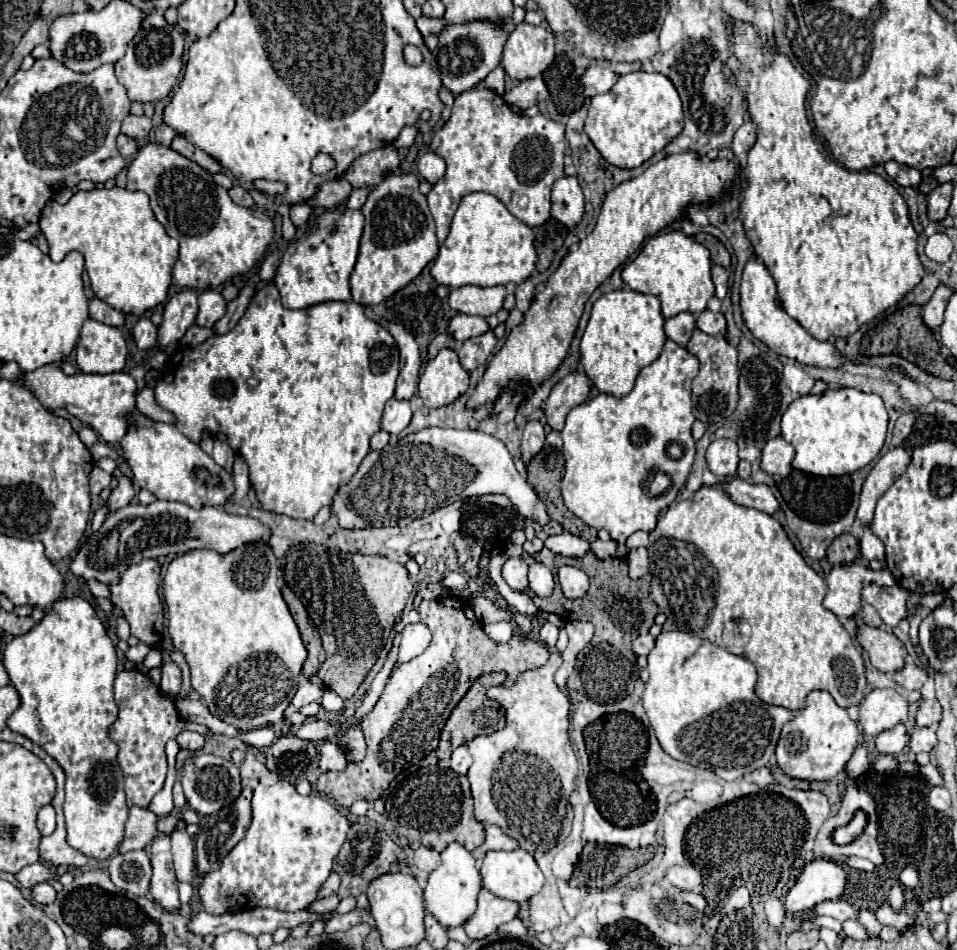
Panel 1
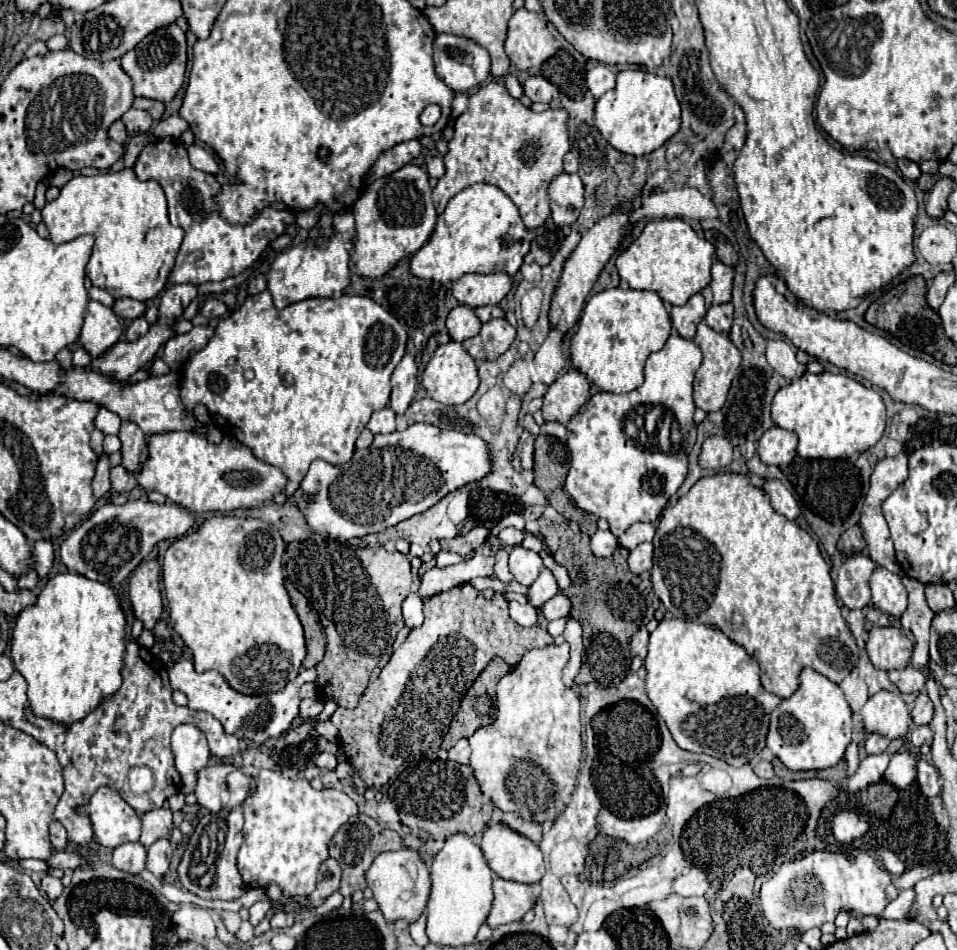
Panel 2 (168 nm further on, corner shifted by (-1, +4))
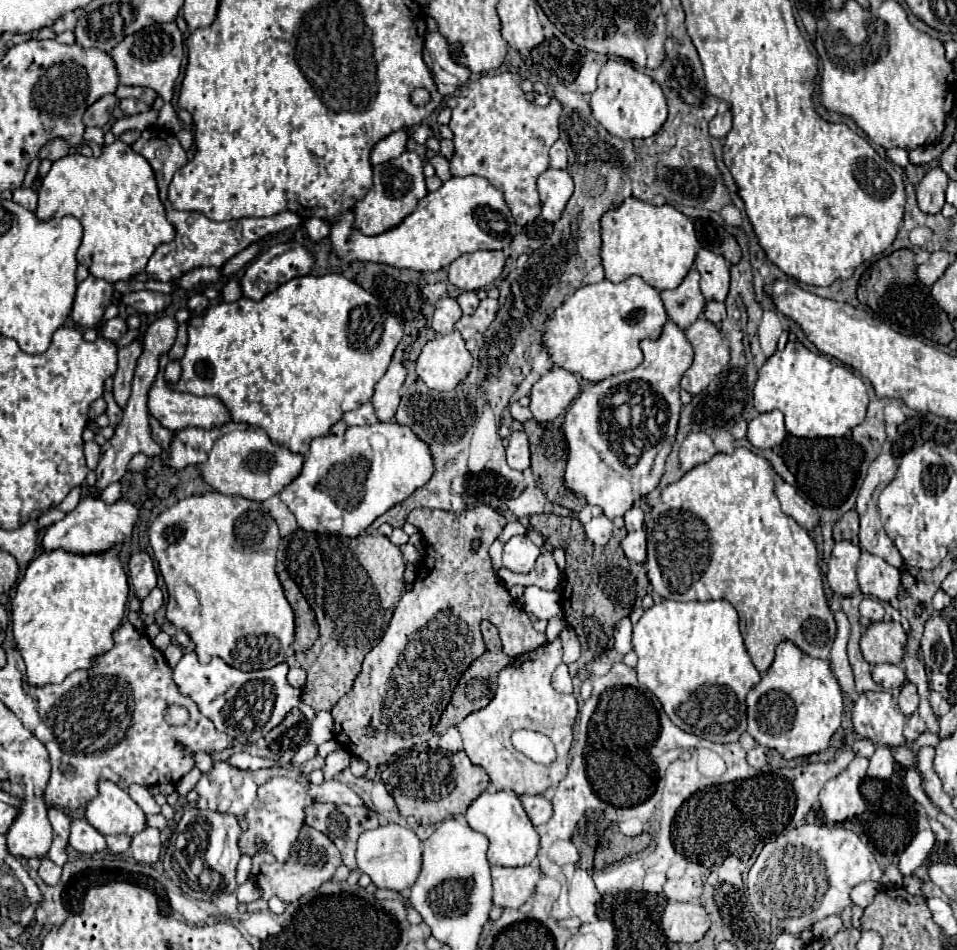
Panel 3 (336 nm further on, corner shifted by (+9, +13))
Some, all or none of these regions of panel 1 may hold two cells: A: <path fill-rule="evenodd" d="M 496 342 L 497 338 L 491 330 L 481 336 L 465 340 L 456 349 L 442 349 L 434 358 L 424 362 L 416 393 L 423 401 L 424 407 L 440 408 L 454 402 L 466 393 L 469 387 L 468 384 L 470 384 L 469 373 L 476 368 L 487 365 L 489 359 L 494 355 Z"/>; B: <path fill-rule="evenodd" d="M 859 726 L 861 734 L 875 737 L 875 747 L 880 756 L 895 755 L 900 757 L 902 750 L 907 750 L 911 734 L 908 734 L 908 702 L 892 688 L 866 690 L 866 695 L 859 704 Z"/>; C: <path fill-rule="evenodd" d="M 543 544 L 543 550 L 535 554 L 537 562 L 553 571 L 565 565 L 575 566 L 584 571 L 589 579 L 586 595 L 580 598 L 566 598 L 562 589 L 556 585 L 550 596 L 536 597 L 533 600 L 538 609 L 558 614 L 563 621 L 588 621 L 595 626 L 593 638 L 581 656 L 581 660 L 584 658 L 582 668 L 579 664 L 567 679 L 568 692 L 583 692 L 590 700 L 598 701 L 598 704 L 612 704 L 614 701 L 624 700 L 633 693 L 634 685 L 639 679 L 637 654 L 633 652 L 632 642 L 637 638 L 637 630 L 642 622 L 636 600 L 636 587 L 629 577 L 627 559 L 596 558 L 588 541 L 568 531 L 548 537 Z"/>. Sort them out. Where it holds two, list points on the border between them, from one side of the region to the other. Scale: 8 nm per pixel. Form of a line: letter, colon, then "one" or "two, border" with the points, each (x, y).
A: two, border (456, 349), (459, 363), (469, 372)
B: two, border (905, 721), (896, 723), (881, 731), (875, 737)
C: two, border (544, 547), (547, 547), (554, 553), (567, 557), (581, 557), (590, 551)

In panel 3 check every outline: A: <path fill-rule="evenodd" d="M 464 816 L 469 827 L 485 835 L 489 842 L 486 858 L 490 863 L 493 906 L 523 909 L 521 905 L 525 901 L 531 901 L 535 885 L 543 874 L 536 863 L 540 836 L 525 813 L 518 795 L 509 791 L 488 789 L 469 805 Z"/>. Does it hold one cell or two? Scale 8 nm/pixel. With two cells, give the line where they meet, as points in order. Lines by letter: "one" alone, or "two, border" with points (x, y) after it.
A: two, border (535, 863), (511, 867), (490, 866)

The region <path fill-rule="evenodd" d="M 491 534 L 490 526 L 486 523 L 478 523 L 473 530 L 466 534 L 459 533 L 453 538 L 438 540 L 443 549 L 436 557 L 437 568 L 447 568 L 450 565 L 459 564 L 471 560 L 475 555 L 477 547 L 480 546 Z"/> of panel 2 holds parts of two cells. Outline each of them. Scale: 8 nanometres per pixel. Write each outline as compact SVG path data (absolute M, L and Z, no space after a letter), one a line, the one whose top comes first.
M478 523L478 526L475 526L473 530L469 530L466 534L459 533L453 538L438 540L438 544L441 545L443 551L465 556L476 550L490 534L489 524Z
M476 550L470 552L469 554L463 556L457 553L450 553L449 551L441 551L437 554L436 557L436 567L437 568L447 568L450 565L459 564L459 562L466 562L467 560L471 560L475 555Z

